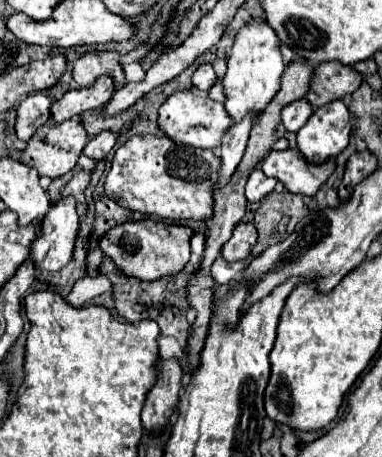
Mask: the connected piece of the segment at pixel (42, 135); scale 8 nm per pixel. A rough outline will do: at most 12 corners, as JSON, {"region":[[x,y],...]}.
{"region":[[75,119],[43,125],[23,163],[51,179],[65,175],[87,145]]}

